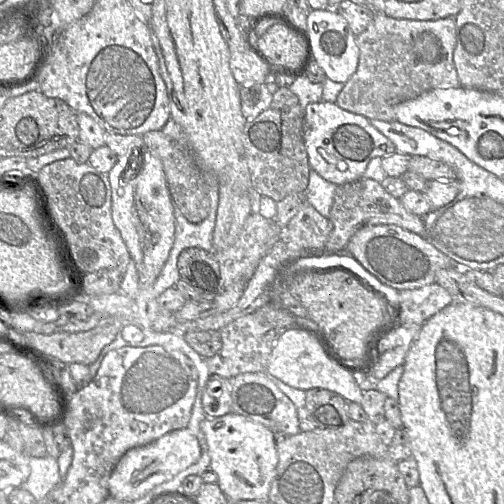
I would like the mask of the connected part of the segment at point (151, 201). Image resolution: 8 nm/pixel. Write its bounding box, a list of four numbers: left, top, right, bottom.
[108,145,175,325]

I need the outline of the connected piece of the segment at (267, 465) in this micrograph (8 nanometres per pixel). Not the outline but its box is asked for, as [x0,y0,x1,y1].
[200,411,278,500]

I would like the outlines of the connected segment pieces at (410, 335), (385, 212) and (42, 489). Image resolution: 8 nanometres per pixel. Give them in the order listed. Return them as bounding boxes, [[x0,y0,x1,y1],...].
[[370,324,423,380],[324,177,425,252],[21,457,60,502]]

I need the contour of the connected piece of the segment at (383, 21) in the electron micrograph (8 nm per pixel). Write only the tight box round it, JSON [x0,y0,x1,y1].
[336,13,459,121]

